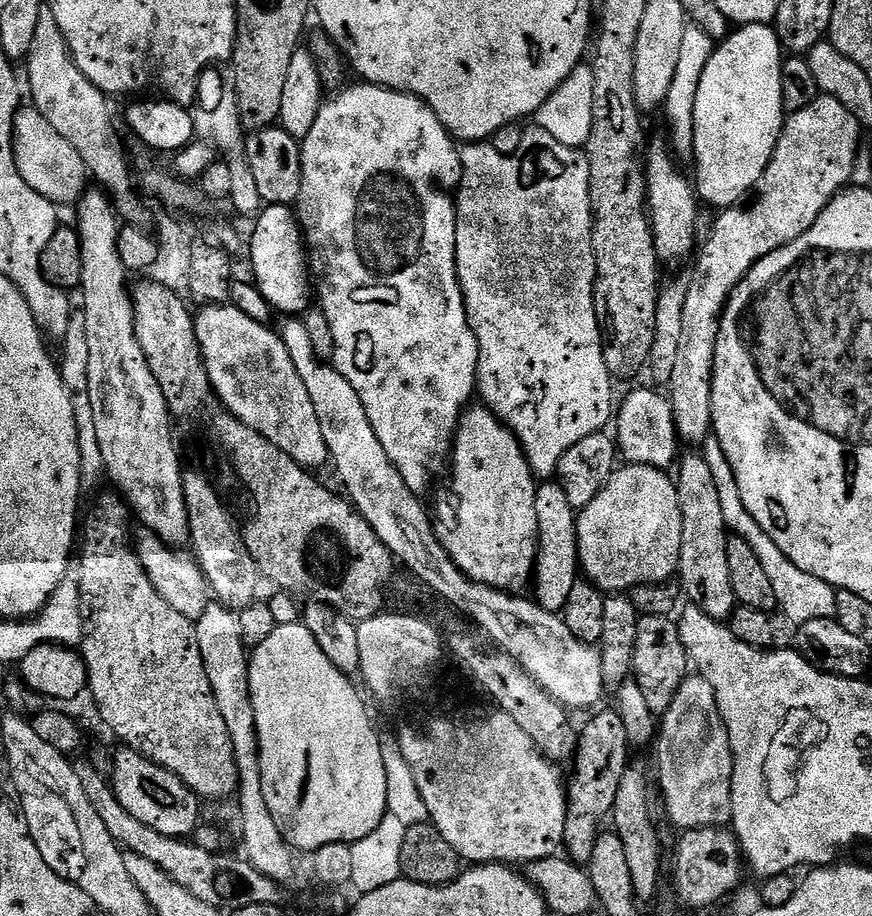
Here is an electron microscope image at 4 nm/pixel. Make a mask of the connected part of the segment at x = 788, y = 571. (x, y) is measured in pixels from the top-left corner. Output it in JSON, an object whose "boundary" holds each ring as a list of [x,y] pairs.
{"boundary":[[[728,498],[723,501],[721,512],[724,515],[724,521],[727,524],[727,531],[733,536],[737,536],[739,541],[743,541],[753,557],[758,559],[762,567],[763,577],[770,583],[773,591],[774,602],[776,603],[775,615],[780,615],[786,623],[791,626],[802,624],[814,624],[828,615],[828,589],[823,588],[818,582],[798,574],[788,565],[769,544],[764,541],[762,534],[754,530],[754,526],[741,513],[736,501]]]}

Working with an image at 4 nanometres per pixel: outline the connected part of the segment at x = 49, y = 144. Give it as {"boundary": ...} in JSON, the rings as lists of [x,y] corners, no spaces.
{"boundary":[[[33,118],[17,119],[13,126],[12,146],[14,162],[18,174],[26,182],[29,191],[42,201],[55,206],[76,202],[94,188],[89,165],[78,158],[54,136],[51,129],[41,121]]]}

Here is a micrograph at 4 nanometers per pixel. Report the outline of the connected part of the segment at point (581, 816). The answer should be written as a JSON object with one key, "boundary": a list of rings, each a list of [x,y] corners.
{"boundary":[[[608,706],[601,707],[596,716],[587,721],[581,728],[584,729],[579,729],[576,738],[576,751],[574,753],[576,765],[572,768],[572,781],[569,783],[567,781],[566,784],[568,809],[566,810],[566,826],[564,827],[564,848],[567,855],[575,863],[584,866],[597,853],[595,852],[596,838],[600,834],[600,822],[602,820],[607,821],[611,817],[612,807],[618,798],[618,788],[622,786],[622,774],[626,774],[626,770],[630,766],[630,760],[628,760],[630,741],[626,728],[623,726],[622,718],[617,709],[612,706],[610,708]]]}

